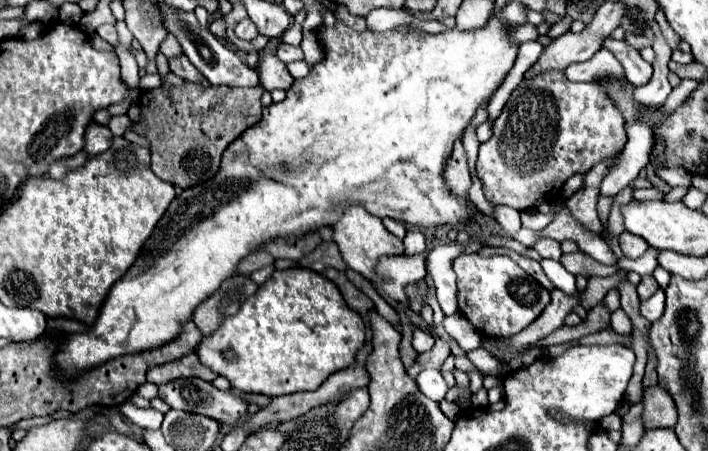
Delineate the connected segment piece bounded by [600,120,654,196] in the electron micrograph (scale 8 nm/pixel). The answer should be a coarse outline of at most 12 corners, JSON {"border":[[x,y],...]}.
{"border":[[652,124],[626,126],[628,142],[602,180],[602,194],[616,196],[646,168],[654,146]]}

